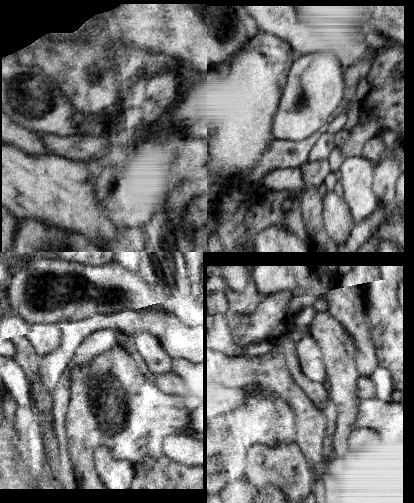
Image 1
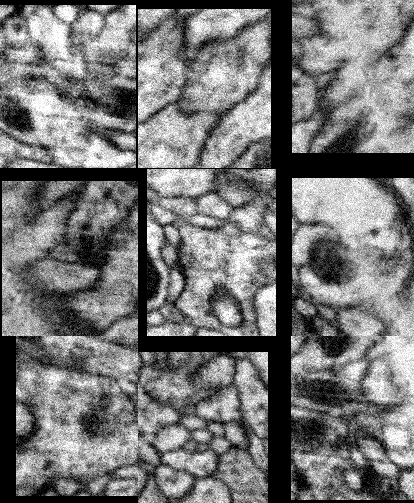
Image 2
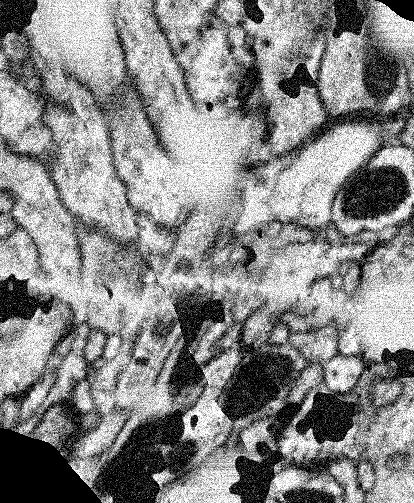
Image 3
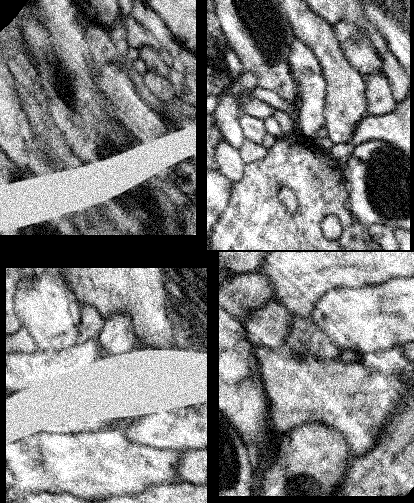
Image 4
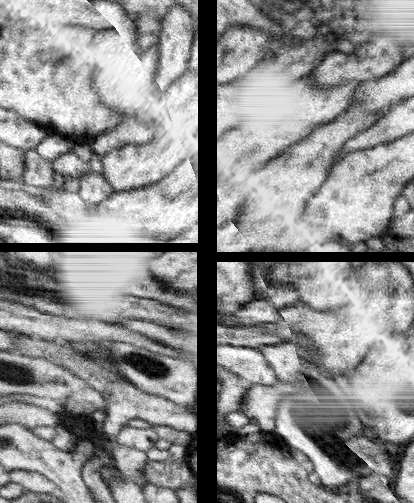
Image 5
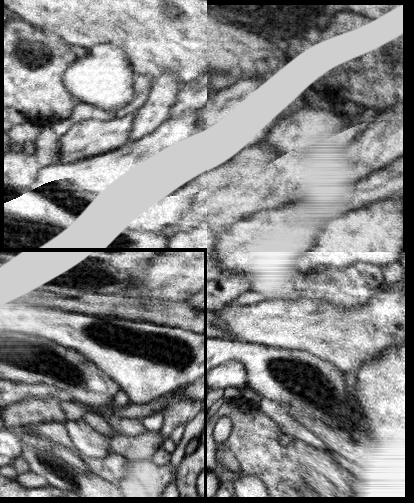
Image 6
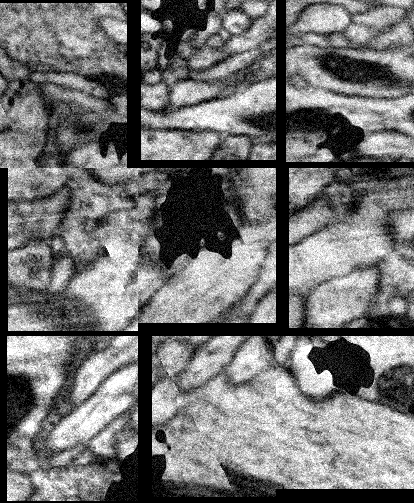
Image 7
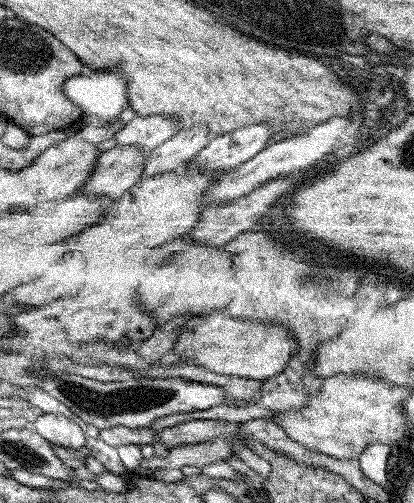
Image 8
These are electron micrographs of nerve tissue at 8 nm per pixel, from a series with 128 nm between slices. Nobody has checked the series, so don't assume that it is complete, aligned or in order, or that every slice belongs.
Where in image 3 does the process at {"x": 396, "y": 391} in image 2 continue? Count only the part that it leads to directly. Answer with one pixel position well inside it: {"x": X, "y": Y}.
{"x": 155, "y": 239}

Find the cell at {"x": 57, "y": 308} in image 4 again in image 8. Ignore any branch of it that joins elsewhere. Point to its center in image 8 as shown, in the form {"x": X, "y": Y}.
{"x": 104, "y": 96}

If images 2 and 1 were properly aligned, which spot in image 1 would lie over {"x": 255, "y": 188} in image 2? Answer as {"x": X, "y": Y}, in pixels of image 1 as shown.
{"x": 338, "y": 341}

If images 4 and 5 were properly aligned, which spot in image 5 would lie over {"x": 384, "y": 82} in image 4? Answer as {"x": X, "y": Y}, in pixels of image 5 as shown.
{"x": 251, "y": 353}

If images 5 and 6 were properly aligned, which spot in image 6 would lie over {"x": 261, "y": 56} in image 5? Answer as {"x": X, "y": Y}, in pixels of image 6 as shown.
{"x": 232, "y": 71}

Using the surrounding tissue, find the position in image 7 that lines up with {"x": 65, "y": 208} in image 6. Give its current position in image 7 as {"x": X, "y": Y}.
{"x": 361, "y": 218}

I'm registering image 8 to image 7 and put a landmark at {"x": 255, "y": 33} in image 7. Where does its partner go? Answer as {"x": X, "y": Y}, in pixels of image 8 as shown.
{"x": 121, "y": 434}

